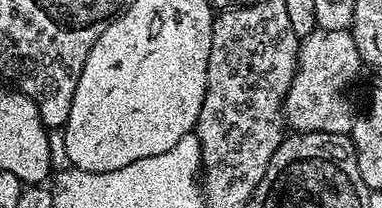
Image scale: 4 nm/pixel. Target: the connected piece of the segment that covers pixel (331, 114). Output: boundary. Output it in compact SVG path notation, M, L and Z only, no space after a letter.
M349 29L318 31L300 38L297 70L285 96L283 110L288 128L298 133L352 134L355 112L345 92L360 73L363 73L361 56Z

